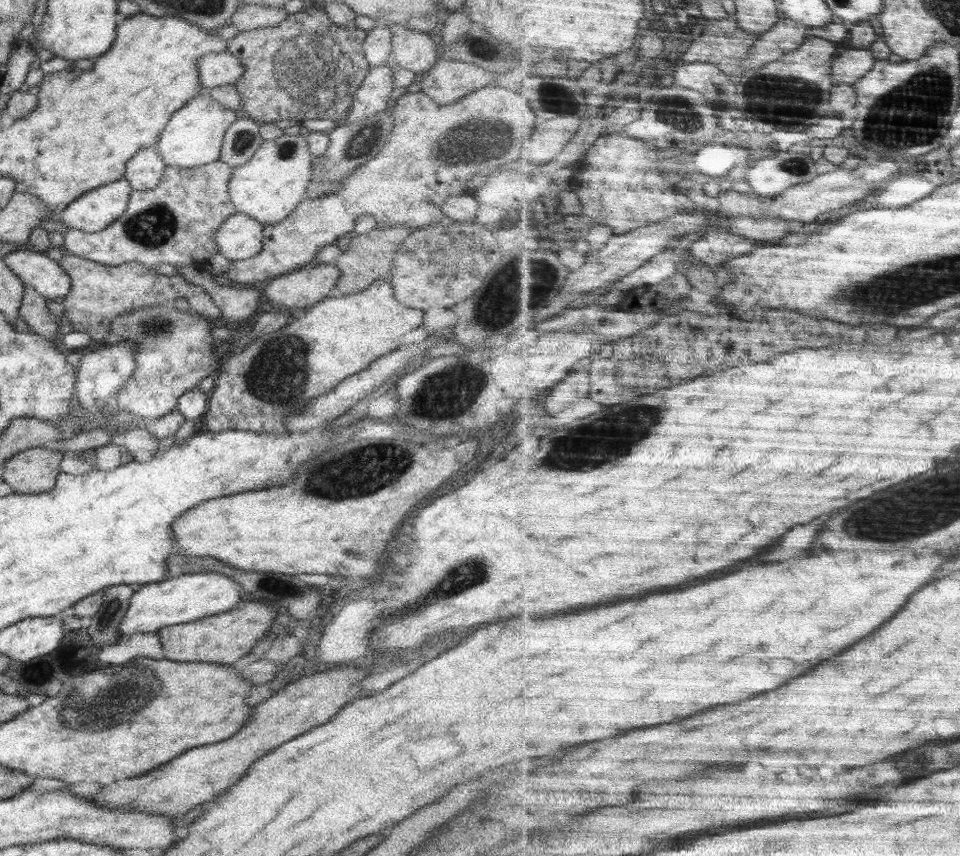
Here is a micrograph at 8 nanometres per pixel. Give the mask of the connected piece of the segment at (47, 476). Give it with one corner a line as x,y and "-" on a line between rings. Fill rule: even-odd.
36,447
23,450
10,457
3,465
2,480
10,485
14,493
38,494
49,492
56,485
56,479
61,473
60,461
64,452
56,451
52,447

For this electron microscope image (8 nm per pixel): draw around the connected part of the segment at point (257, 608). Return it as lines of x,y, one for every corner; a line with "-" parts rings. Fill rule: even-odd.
242,600
236,608
206,616
194,622
162,627
157,633
164,650
164,659
178,662
205,662
231,665
251,652
258,640
270,633
274,627
276,610
266,604

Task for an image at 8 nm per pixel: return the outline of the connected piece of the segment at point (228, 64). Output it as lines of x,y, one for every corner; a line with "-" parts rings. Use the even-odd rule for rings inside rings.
227,50
210,52
198,57
198,74
204,91
218,85
234,85
244,73
241,60

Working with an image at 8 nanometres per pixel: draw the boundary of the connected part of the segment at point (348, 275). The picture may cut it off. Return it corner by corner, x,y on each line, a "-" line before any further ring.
397,225
385,230
375,229
341,242
343,249
334,263
340,275
335,291
340,295
365,291
375,280
389,277
397,251
409,234
409,229

